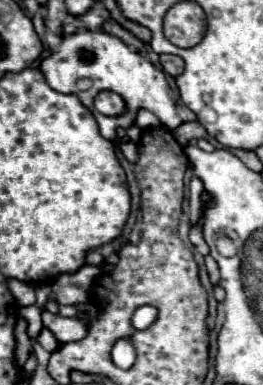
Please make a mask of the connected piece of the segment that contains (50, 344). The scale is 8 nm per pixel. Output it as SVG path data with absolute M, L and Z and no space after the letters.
M44 327L44 329L40 331L40 335L36 337L36 341L38 341L48 353L52 353L52 351L58 349L58 341L56 341L56 337L52 335L52 331L50 331L48 327Z

